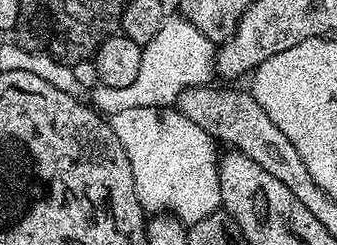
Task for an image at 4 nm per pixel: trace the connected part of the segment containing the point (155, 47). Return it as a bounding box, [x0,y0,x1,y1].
[71,17,216,117]

